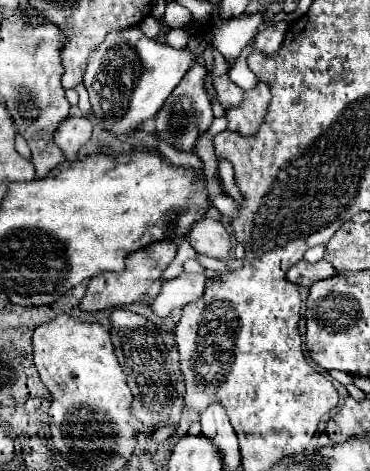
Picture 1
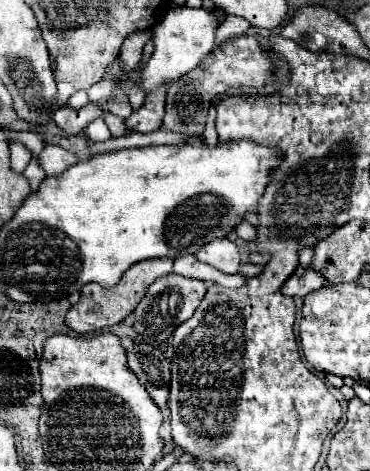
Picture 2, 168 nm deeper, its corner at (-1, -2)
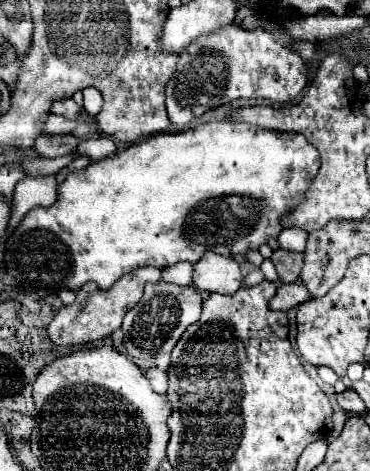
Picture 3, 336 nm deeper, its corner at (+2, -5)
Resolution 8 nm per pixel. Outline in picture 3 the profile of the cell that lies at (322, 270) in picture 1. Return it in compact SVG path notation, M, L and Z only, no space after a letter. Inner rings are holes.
M297 280L297 282L291 282L291 284L281 284L277 294L269 302L269 308L287 312L287 310L297 308L299 304L303 304L307 300L309 300L309 292L305 290L305 284Z

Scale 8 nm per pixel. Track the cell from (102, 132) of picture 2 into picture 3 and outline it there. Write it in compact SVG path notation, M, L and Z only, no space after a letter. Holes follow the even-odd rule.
M97 138L97 140L81 140L79 146L75 148L77 156L87 156L91 160L103 160L113 156L117 150L117 146L113 144L111 138Z

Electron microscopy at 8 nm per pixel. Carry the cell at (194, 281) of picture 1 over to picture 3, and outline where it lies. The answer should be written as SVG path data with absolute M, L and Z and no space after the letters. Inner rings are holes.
M167 282L145 284L145 294L141 302L127 312L121 330L125 334L125 348L129 356L141 358L141 352L171 352L181 334L199 320L201 314L201 294L193 286L175 286Z

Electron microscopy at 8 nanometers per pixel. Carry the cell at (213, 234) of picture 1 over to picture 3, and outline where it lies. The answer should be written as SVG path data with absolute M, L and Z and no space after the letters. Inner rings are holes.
M203 254L201 262L197 262L193 270L193 286L201 292L219 292L231 296L243 286L241 282L243 276L239 264L219 254Z

